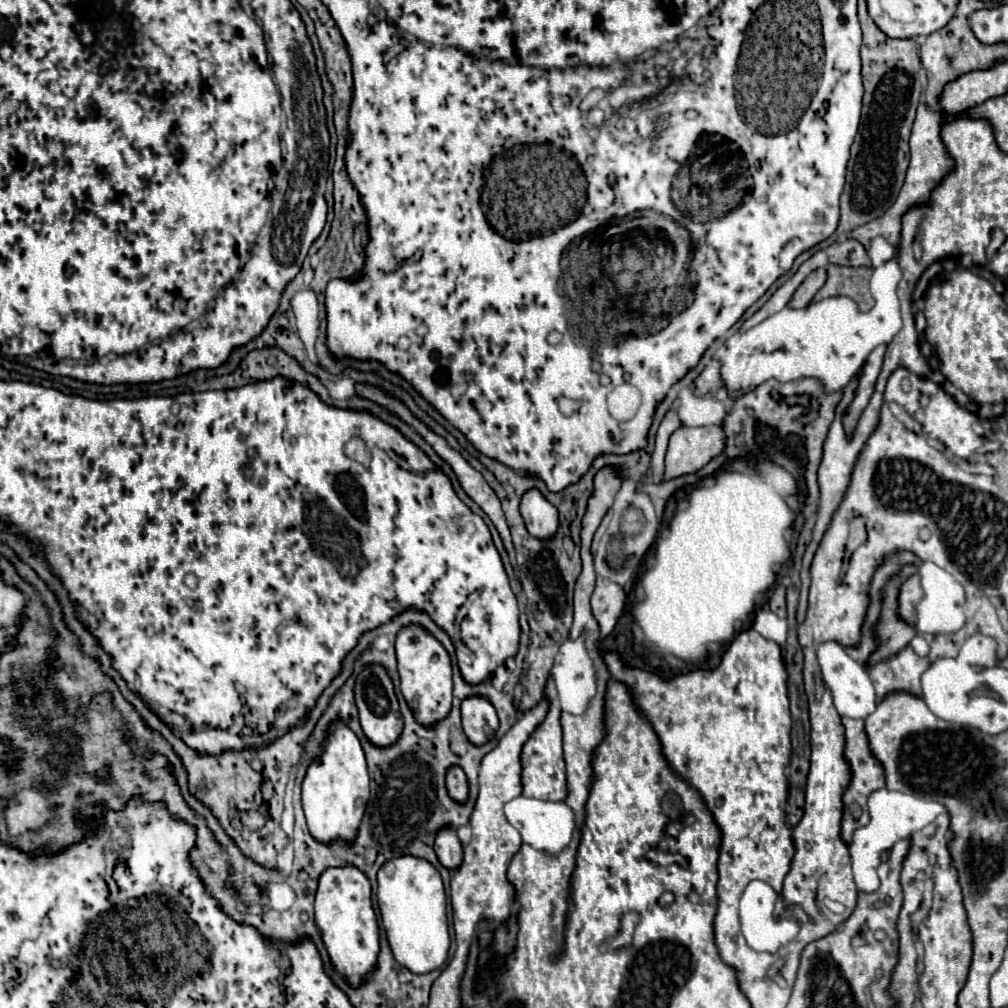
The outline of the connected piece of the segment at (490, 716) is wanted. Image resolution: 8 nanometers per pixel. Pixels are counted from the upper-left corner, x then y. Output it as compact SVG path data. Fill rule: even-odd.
M473 694L461 702L461 722L467 738L473 744L485 744L499 728L499 718L487 696Z

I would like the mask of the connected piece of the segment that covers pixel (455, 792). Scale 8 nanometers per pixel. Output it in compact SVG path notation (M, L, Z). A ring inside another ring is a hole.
M451 766L447 770L447 790L453 800L457 802L467 800L467 776L459 766Z

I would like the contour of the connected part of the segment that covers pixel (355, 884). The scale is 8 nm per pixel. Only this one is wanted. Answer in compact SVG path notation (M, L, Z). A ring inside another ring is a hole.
M357 866L327 868L319 878L315 896L315 924L323 934L325 948L333 966L351 986L359 986L361 978L375 968L379 954L379 928L371 906L371 884Z

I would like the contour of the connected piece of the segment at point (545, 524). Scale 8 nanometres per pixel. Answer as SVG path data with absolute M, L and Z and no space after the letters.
M531 488L523 494L519 510L531 536L545 540L555 534L559 526L557 508L537 488Z

